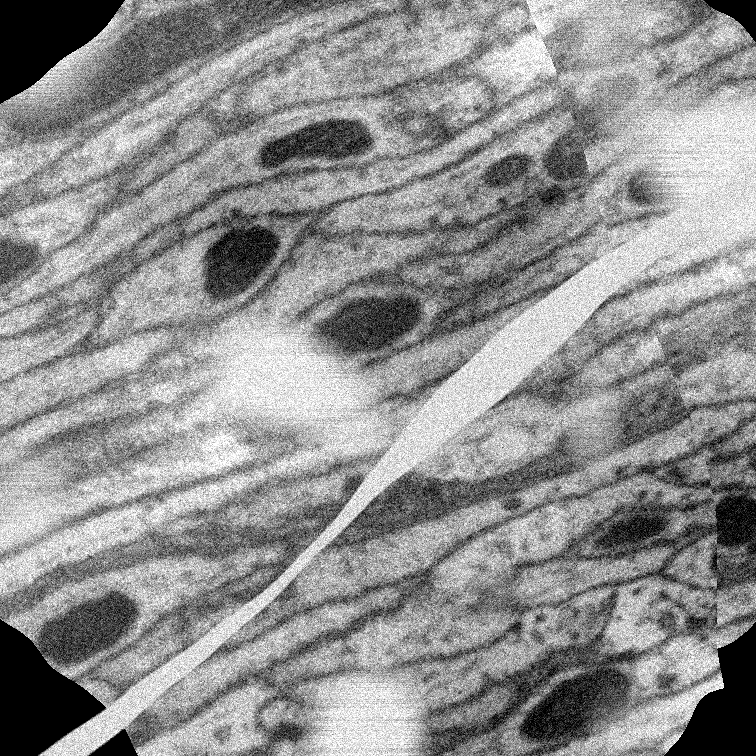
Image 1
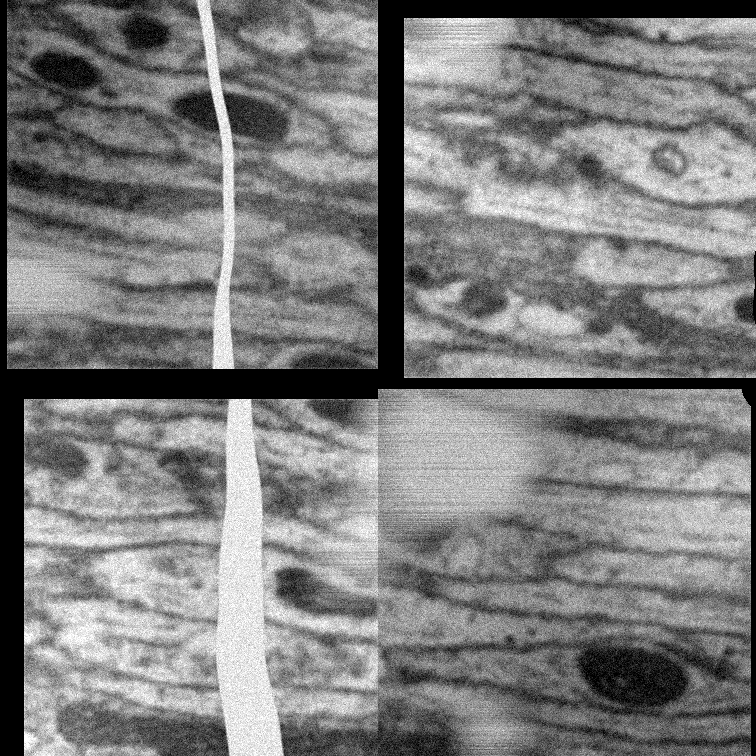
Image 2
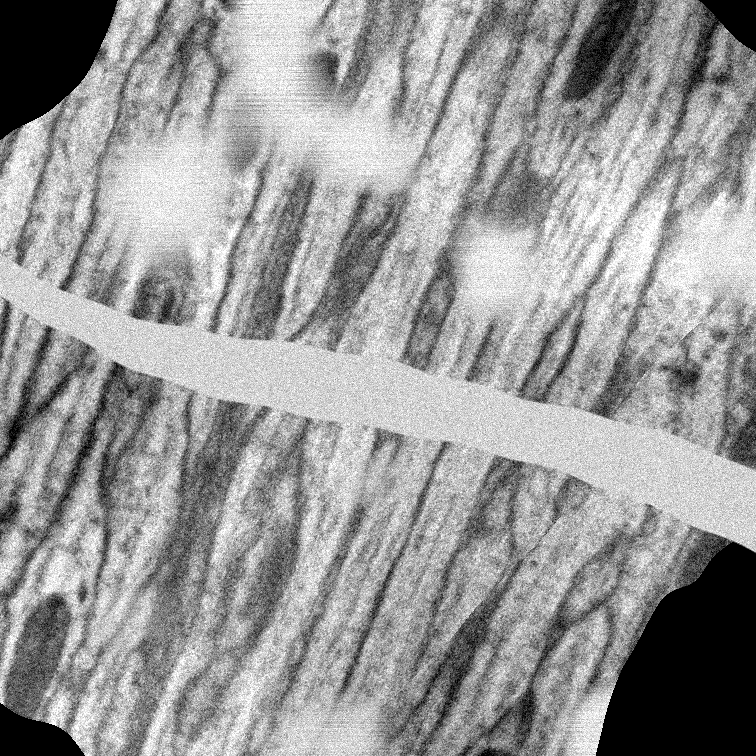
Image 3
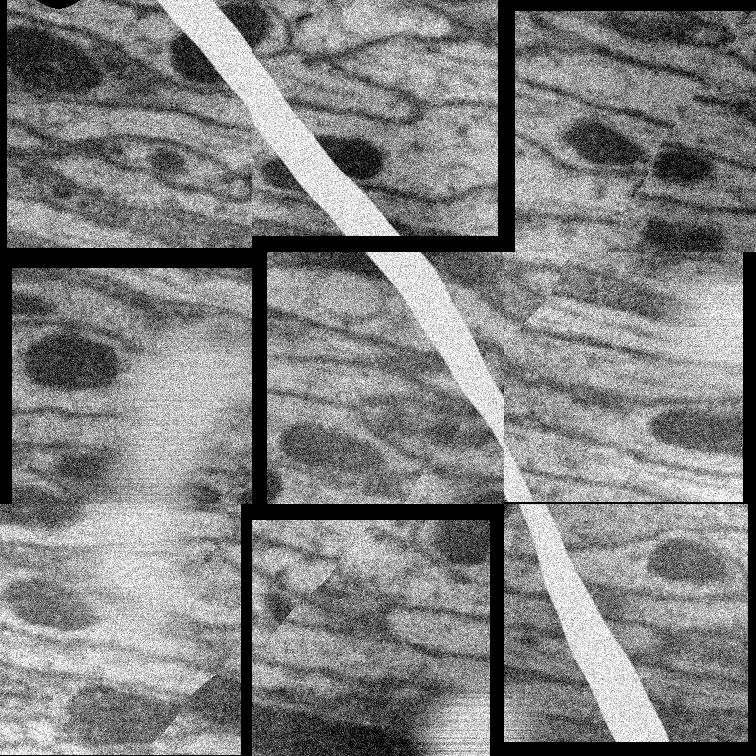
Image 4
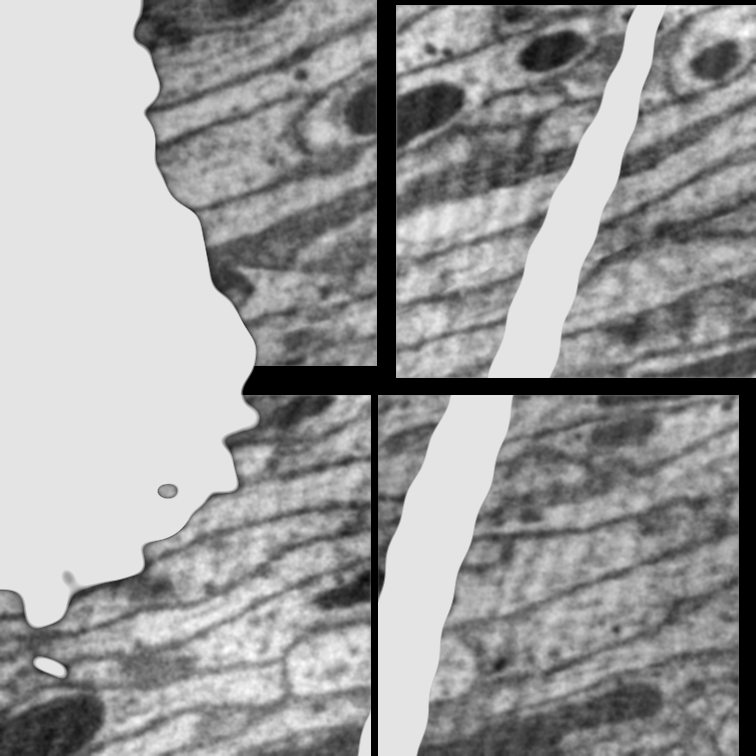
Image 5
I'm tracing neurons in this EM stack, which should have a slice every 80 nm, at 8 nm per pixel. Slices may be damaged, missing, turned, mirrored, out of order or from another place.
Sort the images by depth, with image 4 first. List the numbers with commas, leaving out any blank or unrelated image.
4, 1, 2, 5, 3

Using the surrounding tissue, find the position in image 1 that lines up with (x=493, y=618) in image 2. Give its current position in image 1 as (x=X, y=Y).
(x=139, y=228)

